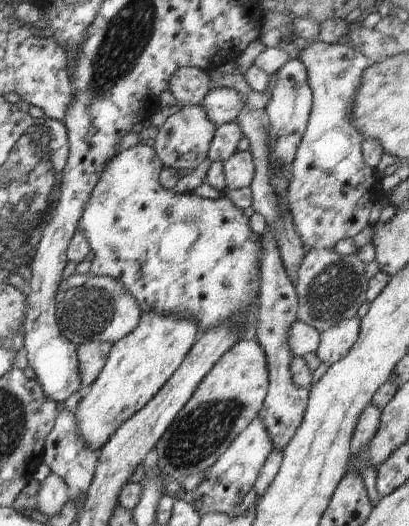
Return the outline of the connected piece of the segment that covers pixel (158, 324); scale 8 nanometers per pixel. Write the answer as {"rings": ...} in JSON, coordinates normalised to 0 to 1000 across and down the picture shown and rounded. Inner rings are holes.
{"rings":[[[350,593],[335,624],[274,656],[247,711],[181,783],[188,827],[203,842],[227,857],[244,857],[276,823],[355,774],[433,707],[487,635],[487,618],[472,603],[452,606],[408,595]]]}

